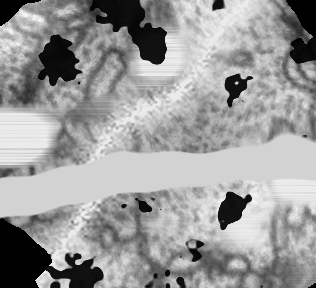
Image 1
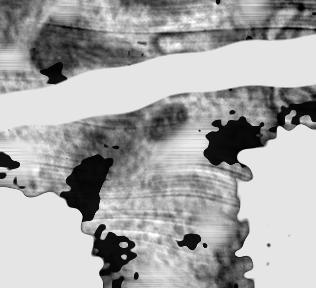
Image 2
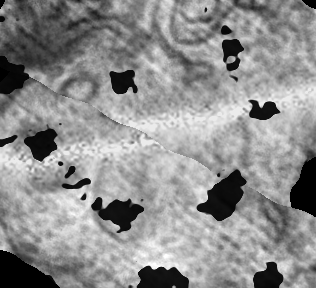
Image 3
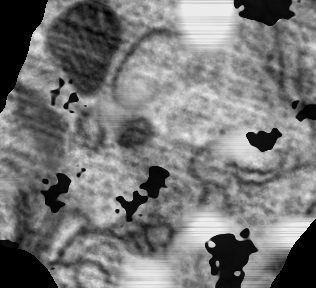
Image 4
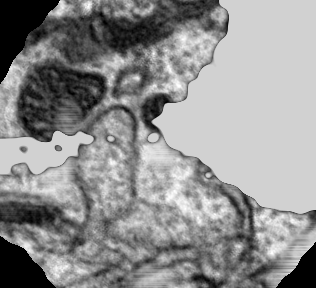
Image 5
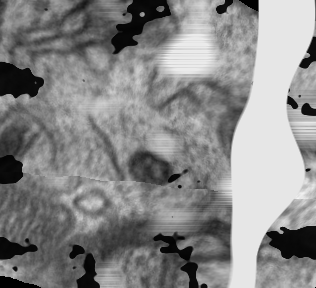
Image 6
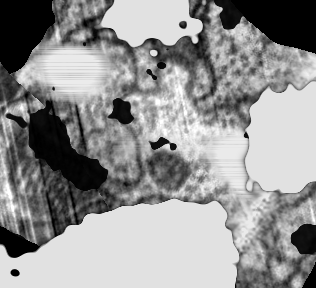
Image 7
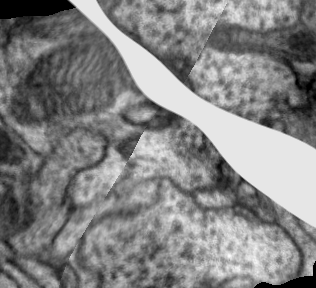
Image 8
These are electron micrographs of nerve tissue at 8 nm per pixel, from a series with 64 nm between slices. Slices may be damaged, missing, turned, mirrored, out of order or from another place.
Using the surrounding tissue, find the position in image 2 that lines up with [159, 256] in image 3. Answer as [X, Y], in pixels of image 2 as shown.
[104, 218]

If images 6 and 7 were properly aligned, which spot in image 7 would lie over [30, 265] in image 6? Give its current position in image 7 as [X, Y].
[48, 226]

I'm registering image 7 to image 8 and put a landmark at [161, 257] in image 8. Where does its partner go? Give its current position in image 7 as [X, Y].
[238, 41]

